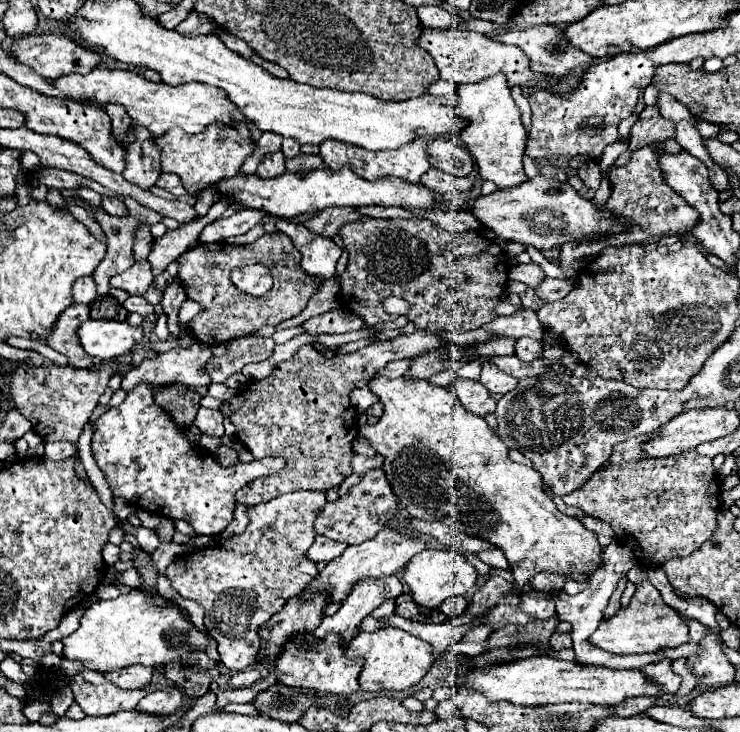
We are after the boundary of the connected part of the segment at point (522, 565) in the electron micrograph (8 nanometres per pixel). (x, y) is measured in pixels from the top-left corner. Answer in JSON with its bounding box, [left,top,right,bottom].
[358,376,602,586]

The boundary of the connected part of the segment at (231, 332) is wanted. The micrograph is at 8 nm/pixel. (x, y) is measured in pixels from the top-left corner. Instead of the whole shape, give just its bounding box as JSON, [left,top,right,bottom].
[178,234,322,344]

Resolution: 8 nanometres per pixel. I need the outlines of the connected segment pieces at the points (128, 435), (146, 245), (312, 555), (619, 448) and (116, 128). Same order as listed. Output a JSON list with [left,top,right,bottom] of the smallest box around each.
[[92,386,286,535],[134,226,154,260],[308,536,346,562],[562,432,722,566],[104,104,132,142]]

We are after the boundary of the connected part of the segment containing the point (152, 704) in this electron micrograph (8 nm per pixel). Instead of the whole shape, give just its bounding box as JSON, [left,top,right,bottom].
[136,686,184,714]

